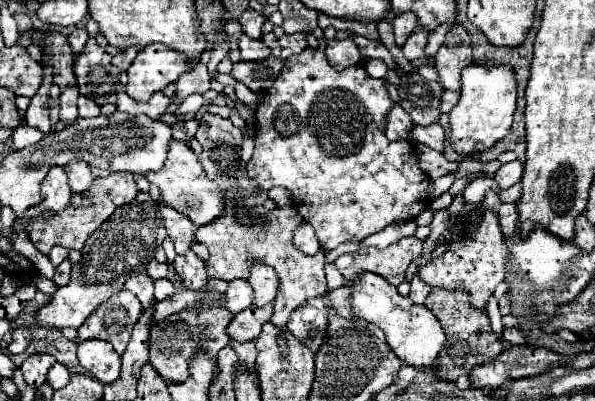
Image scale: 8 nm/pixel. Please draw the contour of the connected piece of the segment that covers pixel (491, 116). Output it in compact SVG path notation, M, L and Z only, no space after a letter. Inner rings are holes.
M471 64L461 72L461 100L451 110L451 146L463 154L483 152L495 146L511 128L517 108L517 78L509 64Z

